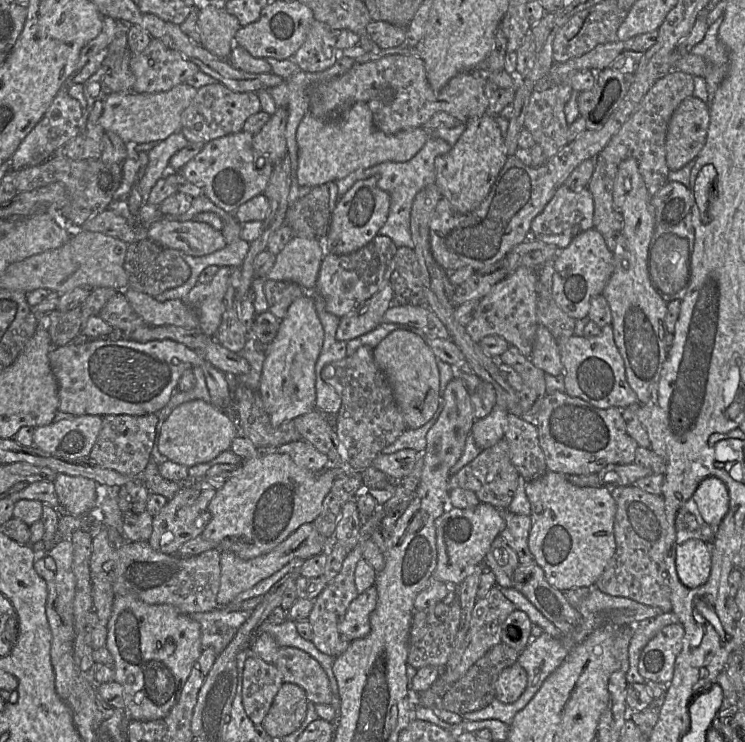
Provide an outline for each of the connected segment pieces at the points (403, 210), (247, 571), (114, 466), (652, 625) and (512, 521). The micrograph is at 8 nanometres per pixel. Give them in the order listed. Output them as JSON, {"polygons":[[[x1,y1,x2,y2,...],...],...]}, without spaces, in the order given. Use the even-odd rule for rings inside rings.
{"polygons":[[[429,135,425,145,409,161,382,162,369,168,354,171,348,176,336,181,338,188,337,202,357,181,367,179,371,176,379,176,377,185,390,195,391,200,388,218,382,228,380,228,378,235,389,237,397,248,403,246,414,248,410,232,410,213,413,200,420,190,435,183,435,158,449,152,451,147,443,139]],[[306,523,293,532,285,541,266,554,245,560,230,551,221,552,221,584,217,594,217,605,226,606,239,594,254,587,260,581,272,576,293,559,307,560,325,552,329,542,316,530,313,523]],[[157,414,103,416,102,428,88,457,103,468,140,477,151,456,157,422]],[[663,612,635,624,628,651,629,670,626,674,628,684,645,684,645,678,638,671,639,657,642,650,662,628,677,623,679,623,679,619,675,613]],[[507,509,501,511,505,527,500,535,516,552,519,564,528,565,533,563,534,558,528,547,528,537,531,529,530,516,514,514]]]}

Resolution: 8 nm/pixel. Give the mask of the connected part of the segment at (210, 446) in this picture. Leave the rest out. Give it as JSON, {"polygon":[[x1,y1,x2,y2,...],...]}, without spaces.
{"polygon":[[192,400,178,406,162,426,159,439,159,452,172,462,191,467,209,462,223,451,230,450,239,429,225,411,203,400]]}

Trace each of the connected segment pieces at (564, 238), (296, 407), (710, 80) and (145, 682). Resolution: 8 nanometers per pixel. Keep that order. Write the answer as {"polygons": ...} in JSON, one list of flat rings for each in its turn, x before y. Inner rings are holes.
{"polygons":[[[562,184,557,188,552,199,547,203,543,211,533,219,530,228,530,238,552,244,559,250,562,250,566,248,578,234,593,228,593,214,594,202,587,188,572,190,565,184]],[[306,292,289,306,275,339,265,348,258,394,273,427,315,409,315,365,323,339,324,331,314,297,310,292]],[[723,15,720,16,713,24,708,26,707,31,702,41,696,44,690,51,691,54,701,56,708,64,707,75,705,76,705,81,706,81,706,88,707,88,708,97,709,97,709,100,707,102,709,103,709,107,710,107,710,102,712,101,714,94,716,90,718,89,719,85,721,84,723,78,725,77,728,67,729,67,729,56,728,56,727,50,718,40,718,30,722,22,723,22]],[[122,595,114,597,106,629,105,647,114,660,112,681,123,687,127,717,139,721,166,717,201,656,199,622,172,605,151,605,133,595]]]}

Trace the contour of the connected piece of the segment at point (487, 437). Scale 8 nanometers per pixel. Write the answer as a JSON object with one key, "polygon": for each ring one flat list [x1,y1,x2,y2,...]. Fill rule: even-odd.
{"polygon":[[495,405,486,417,475,420,471,435,481,451,492,447,503,439,508,414,508,411]]}

